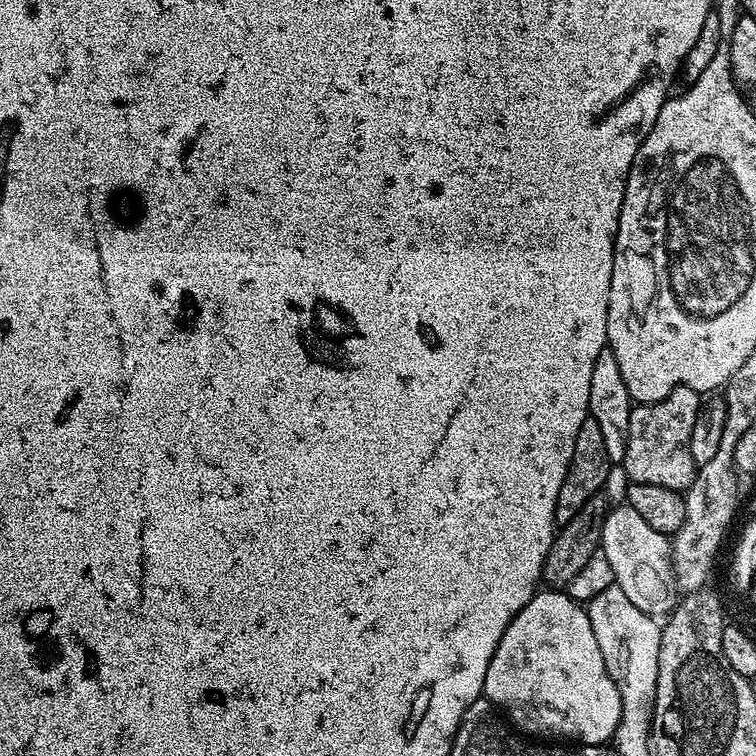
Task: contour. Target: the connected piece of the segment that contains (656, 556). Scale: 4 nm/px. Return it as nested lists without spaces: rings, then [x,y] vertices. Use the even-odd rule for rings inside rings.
[[[627,502],[613,508],[616,509],[613,512],[611,509],[605,515],[604,525],[600,531],[600,547],[603,548],[607,561],[610,562],[615,587],[620,588],[622,594],[626,594],[626,598],[630,598],[630,602],[634,602],[634,606],[638,606],[638,610],[642,610],[647,616],[667,617],[678,603],[676,578],[672,575],[672,545],[669,537],[663,532],[654,530],[654,526],[649,526],[638,514],[638,510],[631,508]]]

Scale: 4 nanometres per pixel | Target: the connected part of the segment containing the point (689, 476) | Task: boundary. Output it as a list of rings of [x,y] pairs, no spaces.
[[[681,384],[658,402],[636,404],[630,414],[622,465],[629,481],[634,484],[666,486],[679,493],[683,493],[695,482],[698,465],[691,456],[691,438],[697,430],[701,411],[701,393]]]

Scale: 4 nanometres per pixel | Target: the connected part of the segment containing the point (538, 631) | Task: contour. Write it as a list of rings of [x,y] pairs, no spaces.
[[[564,590],[537,591],[531,602],[512,619],[510,626],[506,626],[506,630],[494,650],[494,658],[490,658],[490,666],[486,670],[483,695],[517,729],[525,728],[528,732],[545,732],[548,736],[561,736],[564,739],[561,741],[564,742],[580,740],[576,742],[584,746],[604,746],[615,737],[616,727],[620,724],[620,695],[616,689],[615,682],[610,678],[610,674],[606,670],[606,662],[602,662],[602,650],[598,650],[598,638],[594,638],[594,626],[590,626],[588,609],[583,603],[573,600],[569,593]]]

